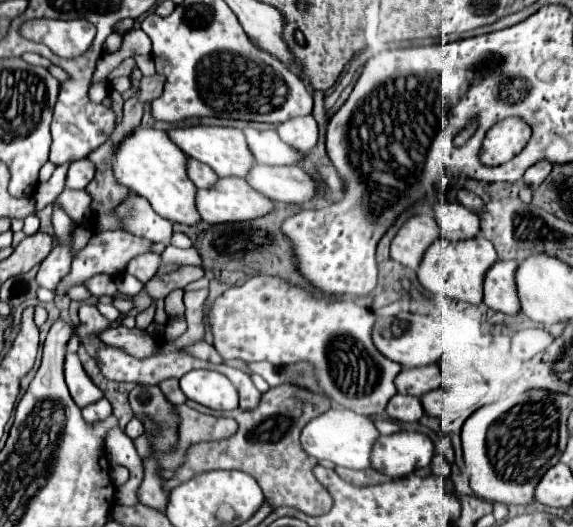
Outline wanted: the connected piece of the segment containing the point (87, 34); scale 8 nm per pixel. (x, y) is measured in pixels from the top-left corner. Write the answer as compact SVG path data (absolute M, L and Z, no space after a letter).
M30 19L20 27L20 35L24 39L44 43L56 55L72 59L82 55L96 35L96 27L86 19L72 21L56 21L56 19Z

